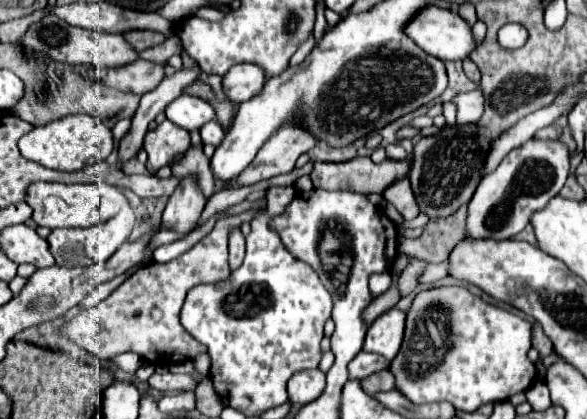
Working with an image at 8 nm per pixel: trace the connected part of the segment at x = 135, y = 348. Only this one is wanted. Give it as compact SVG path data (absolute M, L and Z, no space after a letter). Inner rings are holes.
M244 212L240 216L230 216L220 220L214 230L202 238L194 248L182 256L158 264L150 262L138 268L128 280L124 280L108 298L98 306L80 310L70 322L60 328L72 344L92 352L100 360L108 360L122 352L136 352L146 362L154 366L170 366L184 360L192 360L196 354L206 352L204 344L198 344L180 324L180 308L184 304L186 292L196 284L222 282L230 276L228 264L228 230L250 222L256 212Z

